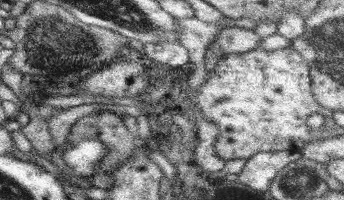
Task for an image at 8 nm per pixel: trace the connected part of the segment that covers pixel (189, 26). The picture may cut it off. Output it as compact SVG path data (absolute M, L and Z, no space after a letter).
M195 18L176 19L178 42L187 50L188 63L192 64L195 78L203 77L204 55L214 37L224 28L234 27L234 21L224 18L221 23L206 24Z

